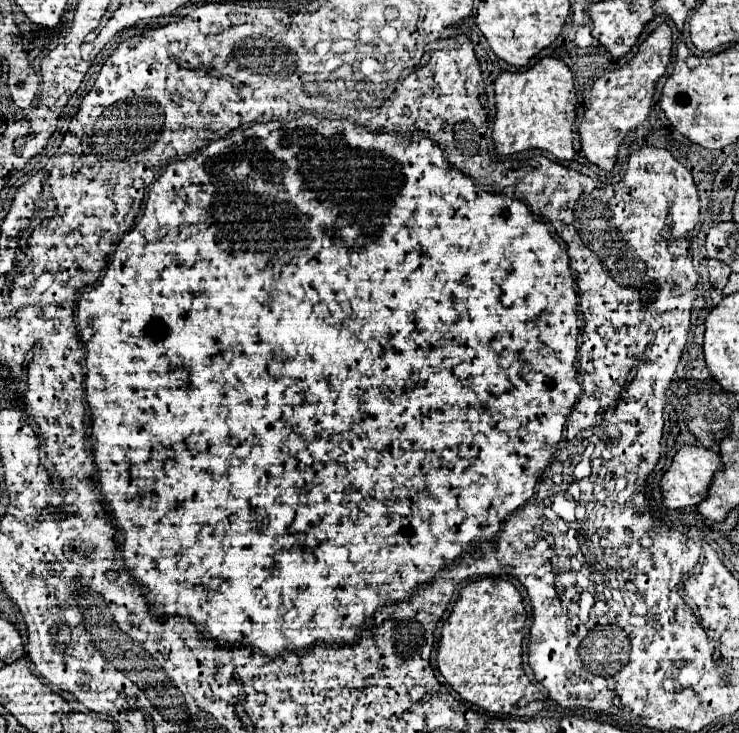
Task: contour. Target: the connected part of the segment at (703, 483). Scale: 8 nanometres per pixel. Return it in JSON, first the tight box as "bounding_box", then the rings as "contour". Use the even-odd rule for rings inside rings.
{"bounding_box":[660,446,722,508],"contour":[[[682,446],[674,460],[672,466],[664,472],[660,480],[660,490],[662,490],[662,502],[666,508],[684,508],[684,506],[696,506],[708,492],[708,486],[712,482],[714,472],[722,468],[722,460],[714,450],[708,450],[704,446]]]}

